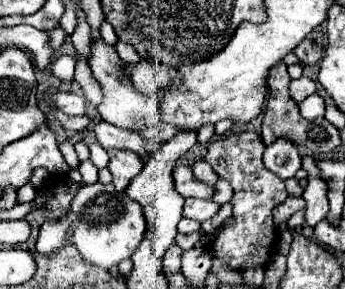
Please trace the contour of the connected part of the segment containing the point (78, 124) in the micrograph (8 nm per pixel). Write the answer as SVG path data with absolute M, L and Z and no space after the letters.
M57 109L53 111L55 115L57 115L57 119L61 121L61 125L63 125L63 129L67 129L67 131L87 131L87 127L89 127L89 117L87 115L83 115L83 117L69 117L69 115L63 115L63 113L59 113Z

